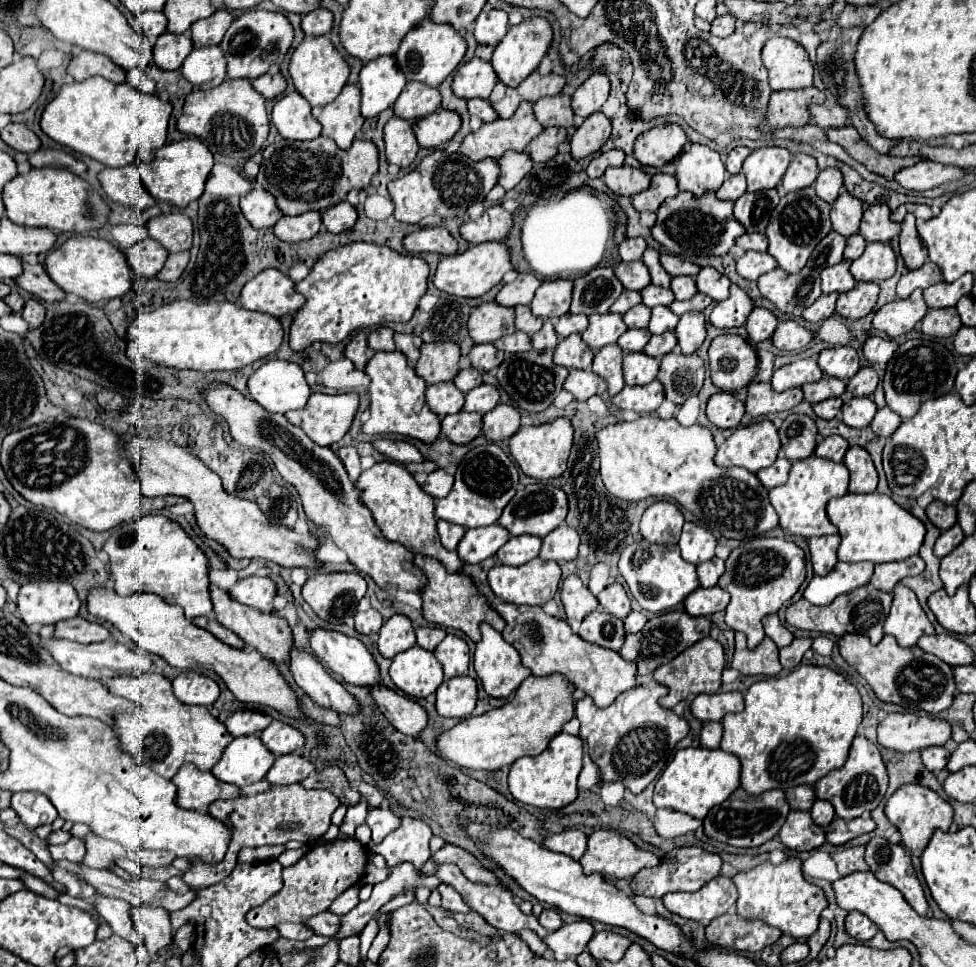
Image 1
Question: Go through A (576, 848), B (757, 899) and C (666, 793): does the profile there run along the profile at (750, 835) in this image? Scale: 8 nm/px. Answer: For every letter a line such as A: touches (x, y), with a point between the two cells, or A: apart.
A: apart
B: apart
C: touches (720, 803)

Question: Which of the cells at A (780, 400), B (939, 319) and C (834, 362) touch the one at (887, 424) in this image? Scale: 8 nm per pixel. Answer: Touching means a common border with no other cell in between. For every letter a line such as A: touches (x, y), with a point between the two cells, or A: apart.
A: apart
B: apart
C: apart

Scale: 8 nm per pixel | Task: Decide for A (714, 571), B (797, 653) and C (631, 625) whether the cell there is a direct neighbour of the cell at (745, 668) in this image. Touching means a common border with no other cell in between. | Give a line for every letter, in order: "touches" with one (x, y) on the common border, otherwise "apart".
A: apart
B: touches (779, 659)
C: apart

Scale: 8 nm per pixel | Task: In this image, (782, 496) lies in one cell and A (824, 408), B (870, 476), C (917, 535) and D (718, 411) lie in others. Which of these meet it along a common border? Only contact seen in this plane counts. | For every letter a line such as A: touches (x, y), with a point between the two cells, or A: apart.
A: apart
B: touches (849, 475)
C: touches (826, 511)
D: apart

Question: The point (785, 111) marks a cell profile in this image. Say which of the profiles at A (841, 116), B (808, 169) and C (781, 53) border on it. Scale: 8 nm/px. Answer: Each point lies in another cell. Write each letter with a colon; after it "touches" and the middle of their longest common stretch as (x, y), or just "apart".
A: touches (810, 112)
B: apart
C: touches (793, 88)

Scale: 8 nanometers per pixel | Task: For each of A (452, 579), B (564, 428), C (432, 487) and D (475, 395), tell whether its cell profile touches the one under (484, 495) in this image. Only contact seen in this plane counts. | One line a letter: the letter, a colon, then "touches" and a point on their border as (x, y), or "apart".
A: apart
B: touches (513, 461)
C: touches (449, 491)
D: apart

